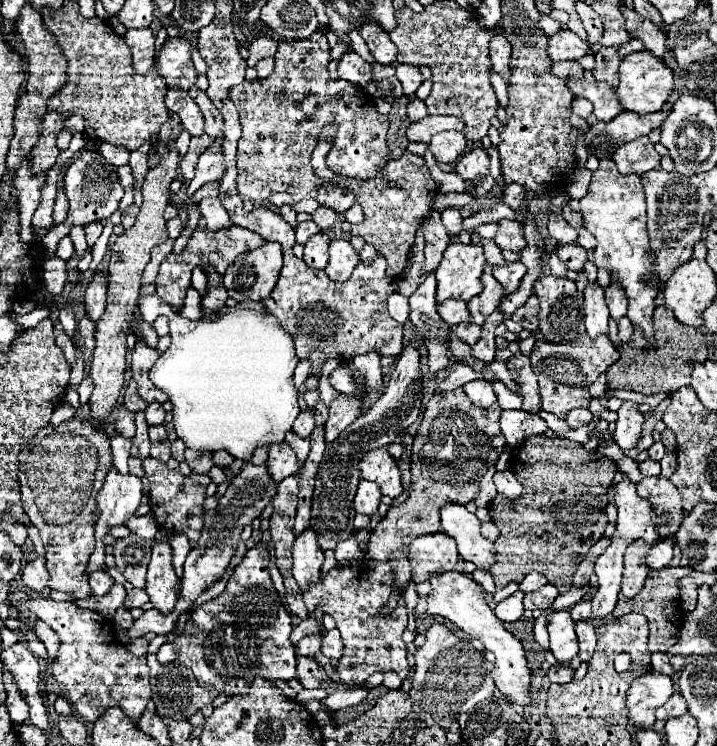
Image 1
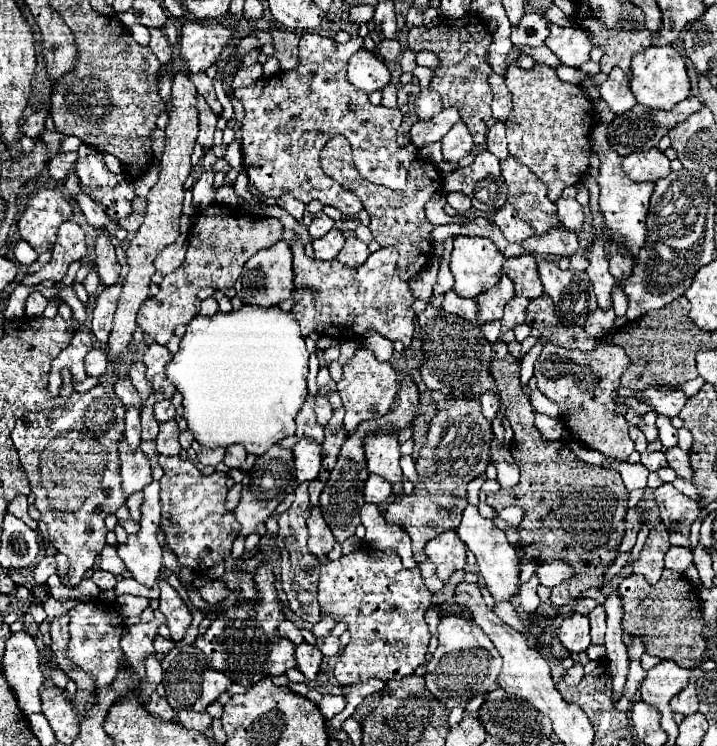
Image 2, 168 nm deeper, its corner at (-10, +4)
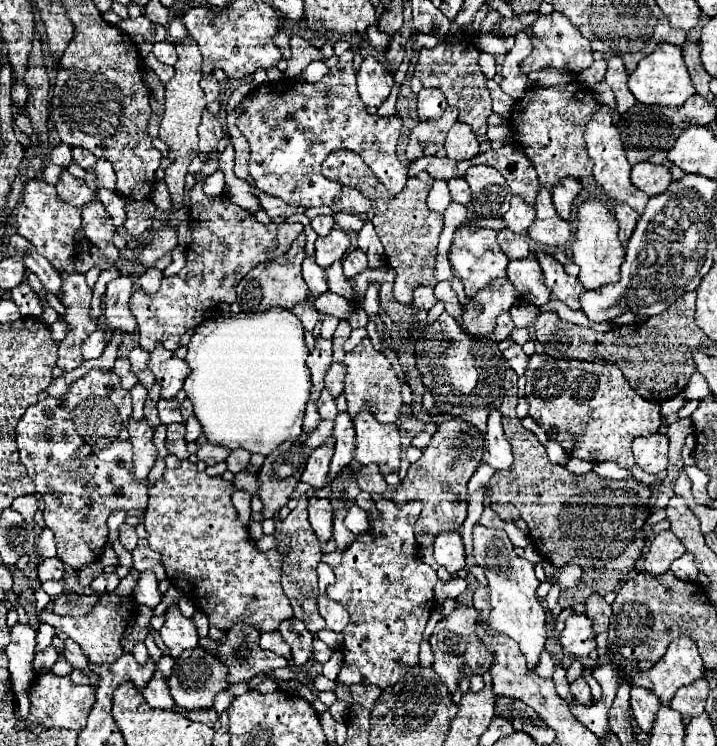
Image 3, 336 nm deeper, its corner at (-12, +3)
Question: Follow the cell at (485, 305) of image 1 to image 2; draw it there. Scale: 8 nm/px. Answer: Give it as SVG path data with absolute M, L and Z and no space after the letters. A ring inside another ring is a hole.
M502 275L500 281L488 289L486 293L476 297L478 303L478 323L488 323L494 319L502 319L504 305L514 297L514 283Z

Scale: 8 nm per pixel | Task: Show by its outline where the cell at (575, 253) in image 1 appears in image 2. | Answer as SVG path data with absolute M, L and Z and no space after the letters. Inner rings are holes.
M554 229L554 233L546 233L546 237L530 237L522 243L526 253L548 253L558 257L572 257L578 249L578 237L568 229Z

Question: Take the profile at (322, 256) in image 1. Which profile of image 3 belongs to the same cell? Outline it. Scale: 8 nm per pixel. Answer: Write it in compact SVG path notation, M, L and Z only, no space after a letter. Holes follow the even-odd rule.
M332 230L332 234L316 240L316 264L322 268L332 266L336 260L342 260L350 248L350 238L342 230Z

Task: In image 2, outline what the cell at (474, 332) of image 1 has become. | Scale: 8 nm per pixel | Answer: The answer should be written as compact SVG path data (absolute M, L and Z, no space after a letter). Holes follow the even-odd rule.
M500 321L484 323L484 325L480 325L480 331L482 331L482 335L484 335L490 343L494 343L494 341L500 339Z

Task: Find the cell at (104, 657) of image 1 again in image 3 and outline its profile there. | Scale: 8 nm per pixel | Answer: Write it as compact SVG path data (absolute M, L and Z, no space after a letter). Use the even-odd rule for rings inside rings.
M112 592L112 594L108 594L108 602L106 600L98 602L92 608L92 612L86 616L59 616L53 611L44 609L39 614L39 619L66 634L70 640L78 642L90 662L112 664L112 662L116 662L116 658L120 658L124 653L121 640L132 614L134 614L134 598L132 596L118 596L116 592ZM112 596L116 596L116 598L112 598Z

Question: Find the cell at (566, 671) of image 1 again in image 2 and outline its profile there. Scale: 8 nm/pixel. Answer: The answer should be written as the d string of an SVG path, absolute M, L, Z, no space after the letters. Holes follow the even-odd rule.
M574 663L574 665L572 665L570 669L566 669L566 673L564 673L564 681L566 681L568 685L578 685L582 677L584 677L584 667L582 667L582 663Z

